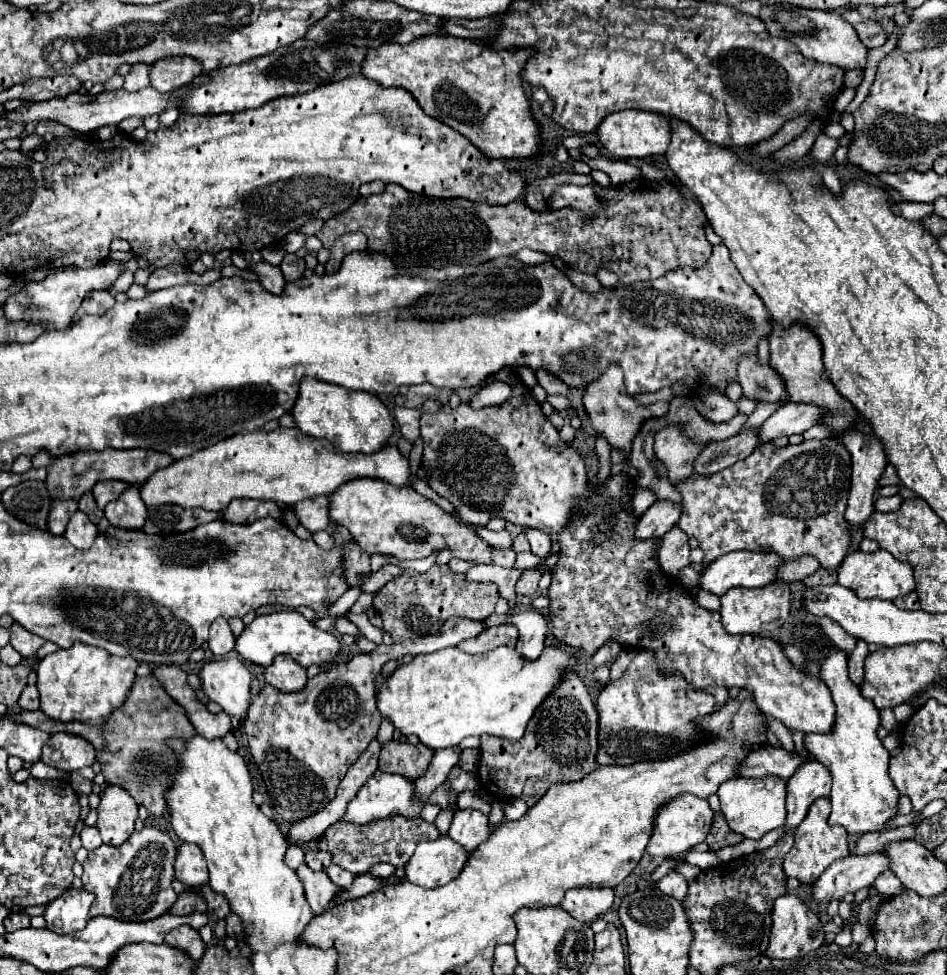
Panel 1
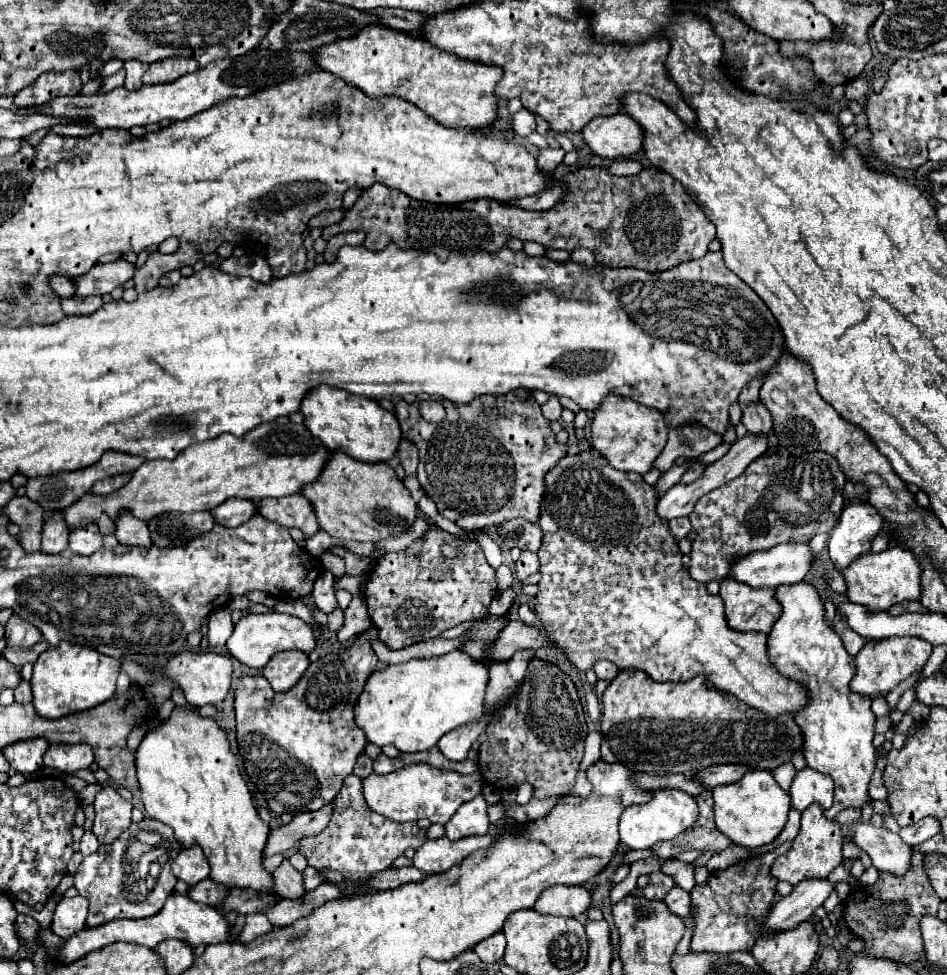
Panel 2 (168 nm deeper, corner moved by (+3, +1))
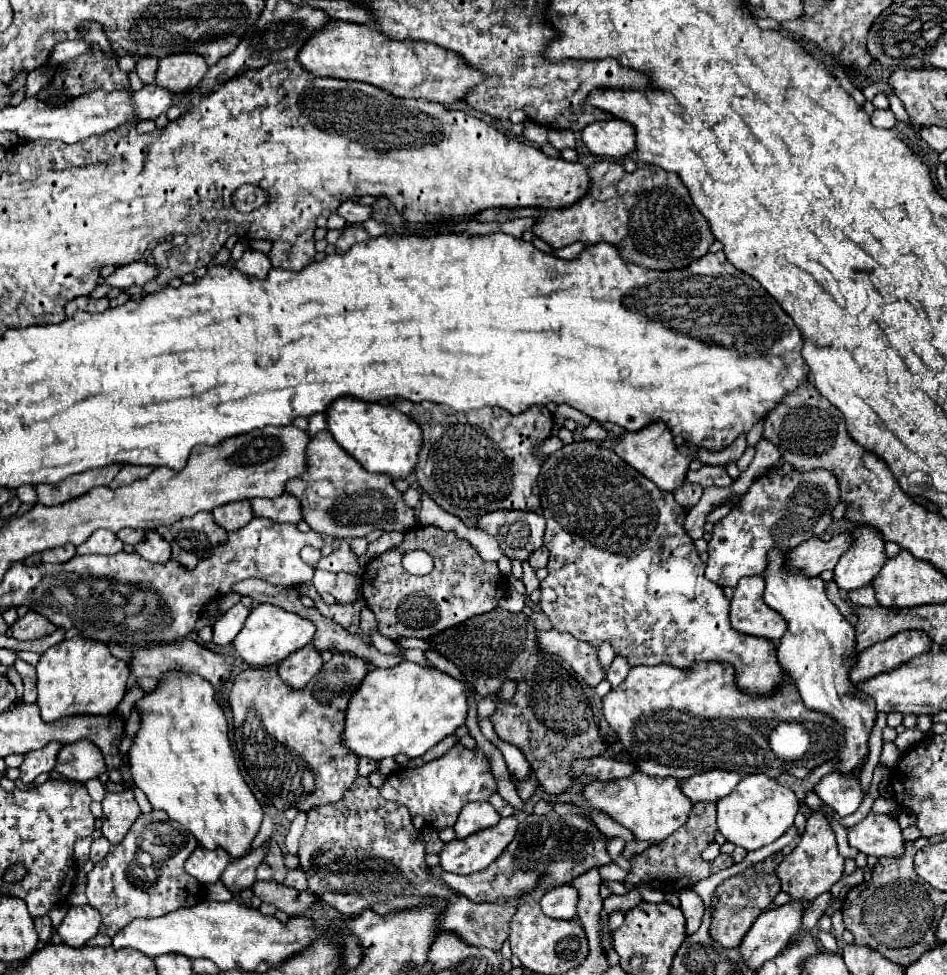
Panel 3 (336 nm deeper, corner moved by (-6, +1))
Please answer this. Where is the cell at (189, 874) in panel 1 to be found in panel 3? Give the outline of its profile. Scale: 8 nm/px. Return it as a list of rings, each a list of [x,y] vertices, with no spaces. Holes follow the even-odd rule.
[[[196,847],[186,861],[186,871],[192,877],[196,877],[200,883],[216,883],[228,863],[230,863],[230,857],[224,849],[210,851],[204,847]]]

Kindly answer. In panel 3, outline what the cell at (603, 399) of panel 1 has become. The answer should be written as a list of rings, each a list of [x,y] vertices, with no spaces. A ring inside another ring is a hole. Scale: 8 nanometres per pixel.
[[[652,423],[652,425],[640,429],[636,433],[624,433],[618,439],[614,451],[628,465],[632,465],[636,471],[640,471],[644,477],[648,477],[660,489],[664,489],[668,493],[674,493],[686,481],[686,473],[688,473],[690,459],[678,451],[672,433],[662,423]]]

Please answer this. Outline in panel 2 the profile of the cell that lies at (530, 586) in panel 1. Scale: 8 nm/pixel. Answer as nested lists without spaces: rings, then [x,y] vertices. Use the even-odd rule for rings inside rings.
[[[523,551],[521,557],[515,563],[515,575],[517,575],[517,579],[525,581],[529,575],[533,575],[537,571],[539,571],[539,559],[537,559],[537,555],[531,553],[531,551]]]

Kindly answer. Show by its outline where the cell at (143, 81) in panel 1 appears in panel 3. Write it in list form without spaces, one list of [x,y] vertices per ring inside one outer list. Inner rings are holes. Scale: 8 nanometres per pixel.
[[[144,57],[138,61],[136,65],[136,73],[138,77],[148,85],[148,83],[154,83],[154,75],[156,75],[156,69],[158,69],[158,59],[156,57]]]

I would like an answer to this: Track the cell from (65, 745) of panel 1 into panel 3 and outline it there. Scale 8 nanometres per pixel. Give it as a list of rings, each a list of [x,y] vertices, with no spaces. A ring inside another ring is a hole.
[[[76,741],[72,745],[64,745],[58,753],[58,761],[54,767],[60,775],[86,783],[88,779],[96,779],[108,771],[104,763],[104,755],[92,741]]]

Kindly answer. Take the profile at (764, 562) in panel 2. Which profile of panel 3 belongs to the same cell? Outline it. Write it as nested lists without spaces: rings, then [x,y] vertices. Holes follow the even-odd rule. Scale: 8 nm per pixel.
[[[840,533],[830,541],[808,539],[800,543],[796,549],[788,553],[786,569],[788,571],[804,571],[808,577],[816,577],[826,569],[834,569],[842,553],[846,553],[852,545],[850,533]]]

